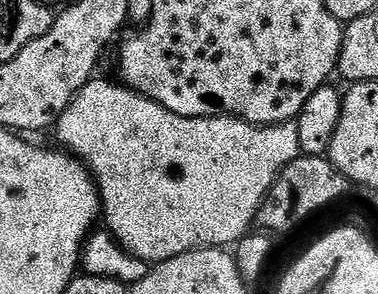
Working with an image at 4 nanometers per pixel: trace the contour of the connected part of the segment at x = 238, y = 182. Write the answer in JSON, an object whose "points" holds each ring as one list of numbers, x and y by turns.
{"points":[[101,76,93,77,91,82,86,83,74,96,74,100,64,109,62,116,54,127,54,133,60,137,59,145,67,153,78,156,80,161,92,171,92,177,96,180,96,188,100,192,100,204,102,207,103,221,108,221,106,230,120,243,121,249,128,251,142,261,155,264,165,262,174,256,182,256,182,252,202,250,205,248,228,248,240,241,245,234,253,229,256,214,260,206,267,198,269,190,280,177,280,171,298,157,301,157,300,145,298,144,298,128,295,121,280,122,277,126,256,126,253,122,243,122,241,118,221,116,218,118,187,118,178,116,162,104,150,100,146,96,128,89,123,84,115,81,107,82]]}

